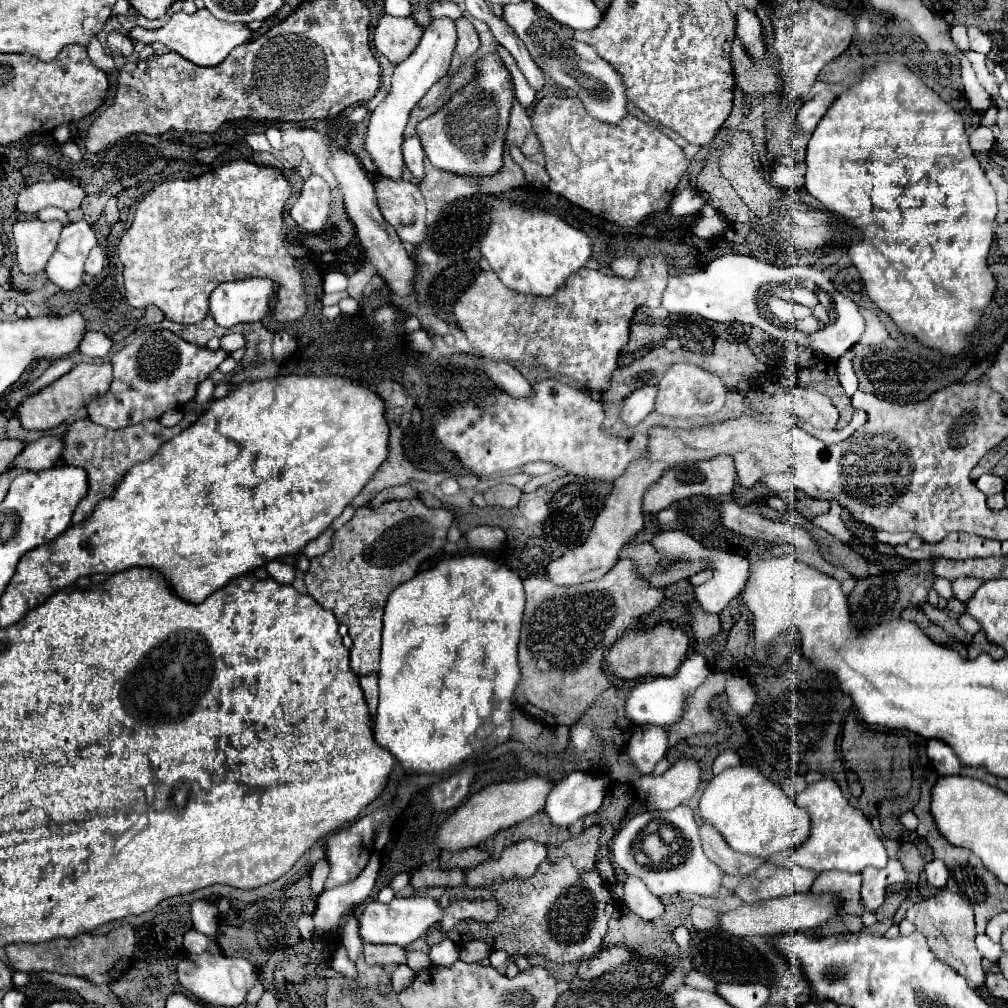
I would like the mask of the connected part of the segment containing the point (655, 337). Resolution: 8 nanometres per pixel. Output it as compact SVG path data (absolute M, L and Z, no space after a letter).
M632 324L630 326L630 342L624 346L624 354L630 354L642 346L656 344L660 340L670 338L670 330L660 324Z

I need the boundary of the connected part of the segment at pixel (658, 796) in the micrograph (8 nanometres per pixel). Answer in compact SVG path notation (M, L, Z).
M680 758L662 776L644 776L636 788L640 796L648 796L656 810L672 810L686 802L700 784L700 764L694 758Z

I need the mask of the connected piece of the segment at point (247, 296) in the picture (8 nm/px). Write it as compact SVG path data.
M246 278L220 284L210 296L210 312L216 324L230 328L240 322L260 322L268 316L274 300L274 282Z

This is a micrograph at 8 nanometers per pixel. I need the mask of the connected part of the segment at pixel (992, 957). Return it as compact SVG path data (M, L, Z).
M978 934L976 936L976 948L988 962L998 962L1000 956L1002 956L1002 946L992 942L986 934Z

